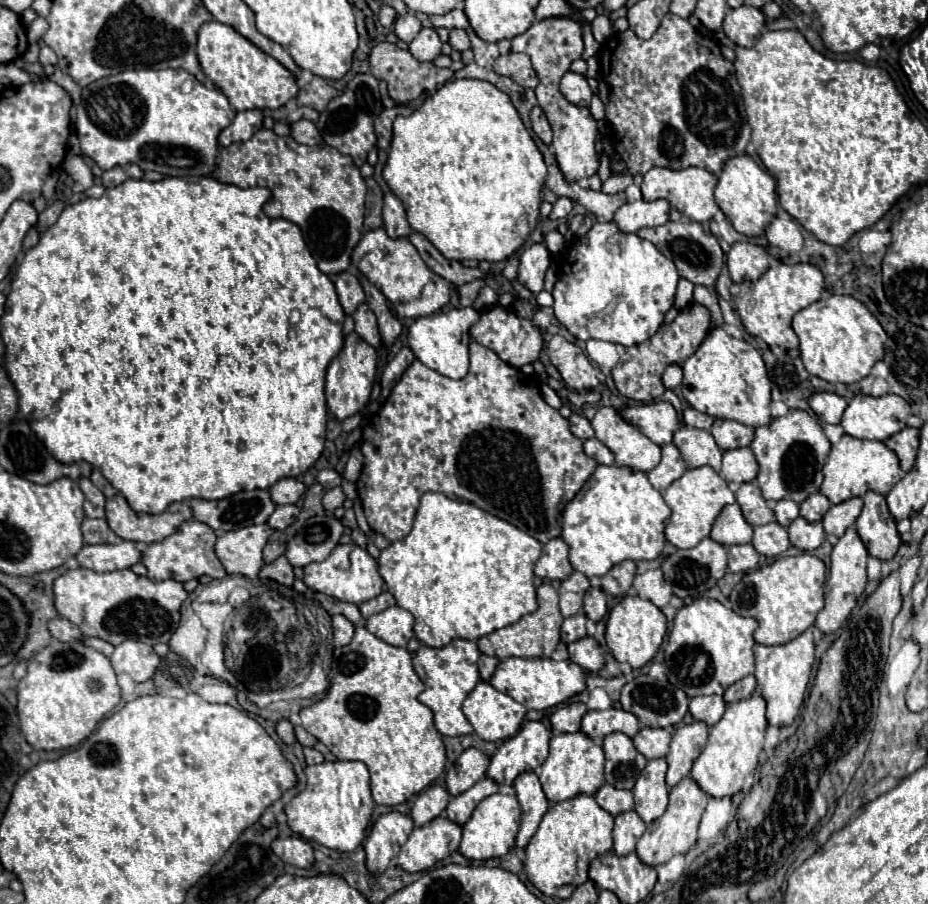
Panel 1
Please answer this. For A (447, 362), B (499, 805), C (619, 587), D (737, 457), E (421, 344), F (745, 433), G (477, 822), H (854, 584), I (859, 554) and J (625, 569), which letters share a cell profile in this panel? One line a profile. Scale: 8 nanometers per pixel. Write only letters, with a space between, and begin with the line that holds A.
A E
B G
C J
D
F
H I

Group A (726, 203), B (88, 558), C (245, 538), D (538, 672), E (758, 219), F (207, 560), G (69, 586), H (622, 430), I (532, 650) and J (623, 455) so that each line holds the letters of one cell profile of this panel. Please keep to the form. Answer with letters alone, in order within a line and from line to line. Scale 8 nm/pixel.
A E
B
C
D
F
G
H J
I

